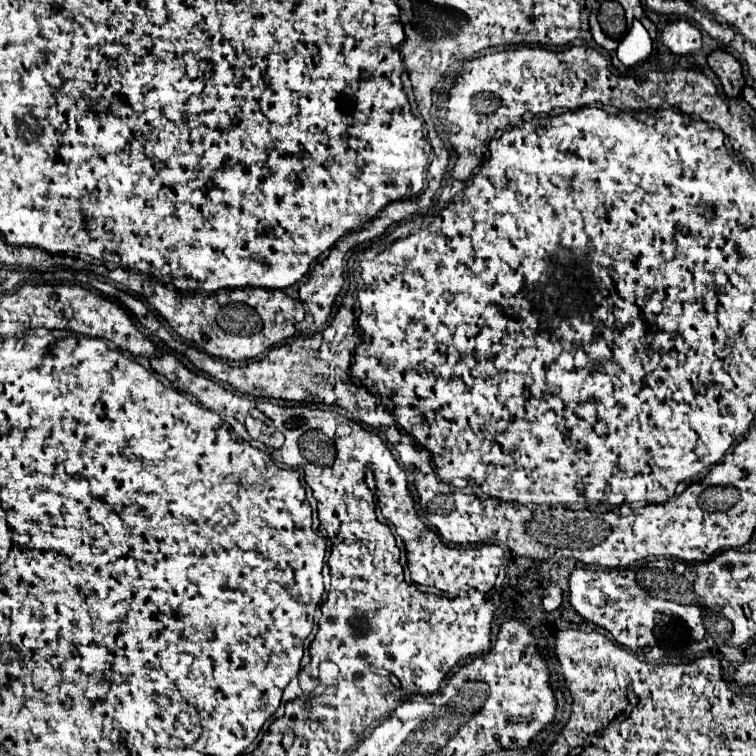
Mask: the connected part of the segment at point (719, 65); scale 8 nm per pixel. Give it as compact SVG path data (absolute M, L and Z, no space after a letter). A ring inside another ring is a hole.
M717 50L717 52L709 54L707 62L709 62L711 70L717 74L717 78L721 80L725 94L729 98L739 98L743 92L743 86L745 86L743 68L741 68L739 60L733 58L729 52Z

